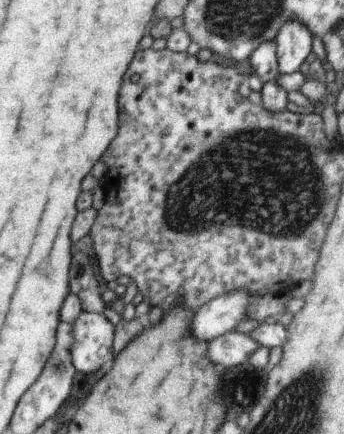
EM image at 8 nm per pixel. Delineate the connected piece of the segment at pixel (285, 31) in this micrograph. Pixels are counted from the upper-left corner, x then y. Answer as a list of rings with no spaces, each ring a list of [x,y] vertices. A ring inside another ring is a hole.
[[[288,20],[275,37],[279,73],[294,73],[312,51],[311,31],[298,20]]]

